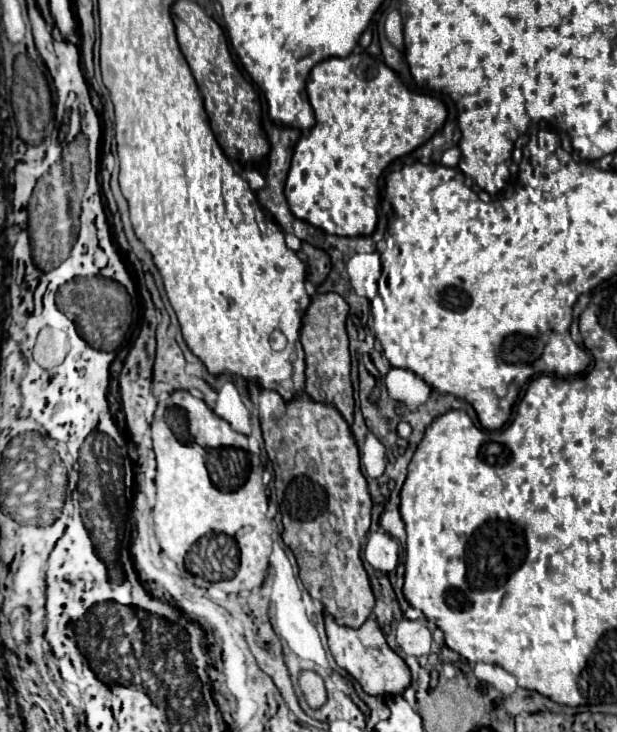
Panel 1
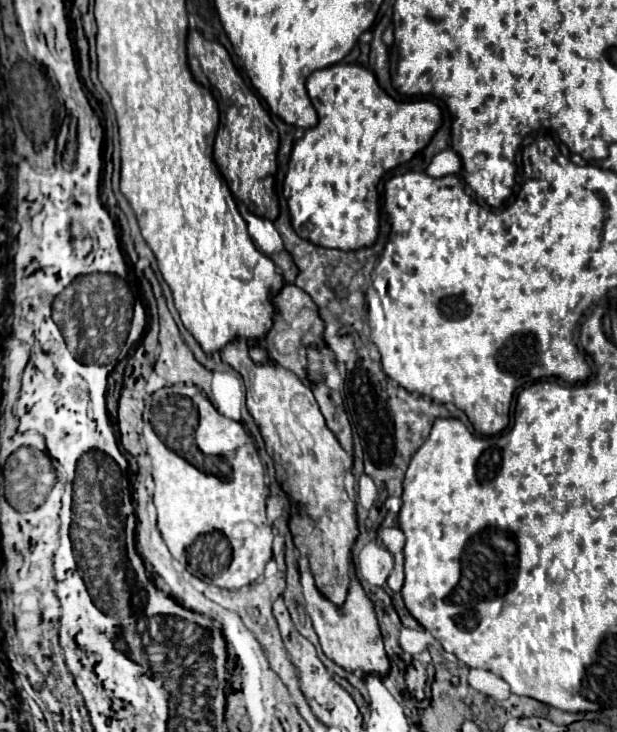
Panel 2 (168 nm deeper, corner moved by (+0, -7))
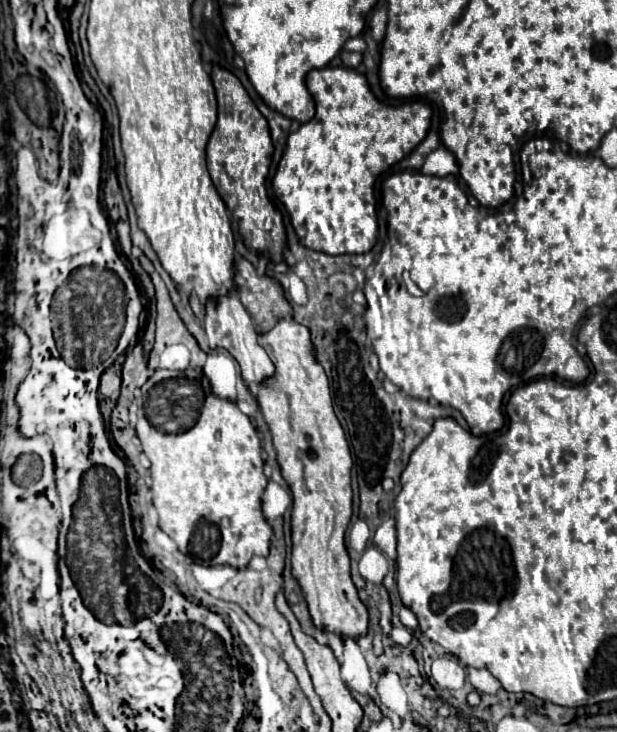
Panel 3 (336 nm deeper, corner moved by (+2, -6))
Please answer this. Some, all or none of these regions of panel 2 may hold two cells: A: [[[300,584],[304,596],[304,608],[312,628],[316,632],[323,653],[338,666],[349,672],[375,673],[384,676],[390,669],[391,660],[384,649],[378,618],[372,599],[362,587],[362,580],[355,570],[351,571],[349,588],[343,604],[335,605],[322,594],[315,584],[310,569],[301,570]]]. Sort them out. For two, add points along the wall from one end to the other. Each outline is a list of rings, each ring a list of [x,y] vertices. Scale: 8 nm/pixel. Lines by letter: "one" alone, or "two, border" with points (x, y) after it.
A: one

